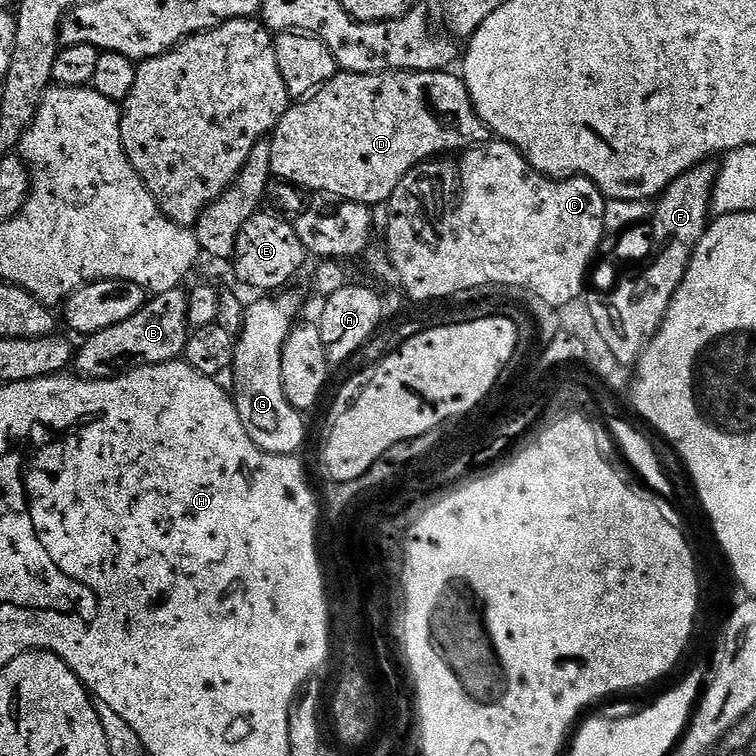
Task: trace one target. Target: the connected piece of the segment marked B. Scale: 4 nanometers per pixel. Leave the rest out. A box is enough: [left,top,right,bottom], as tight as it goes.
[74,287,190,380]

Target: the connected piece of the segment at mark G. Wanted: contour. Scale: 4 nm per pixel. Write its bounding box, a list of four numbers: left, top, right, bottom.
[230,294,305,458]

